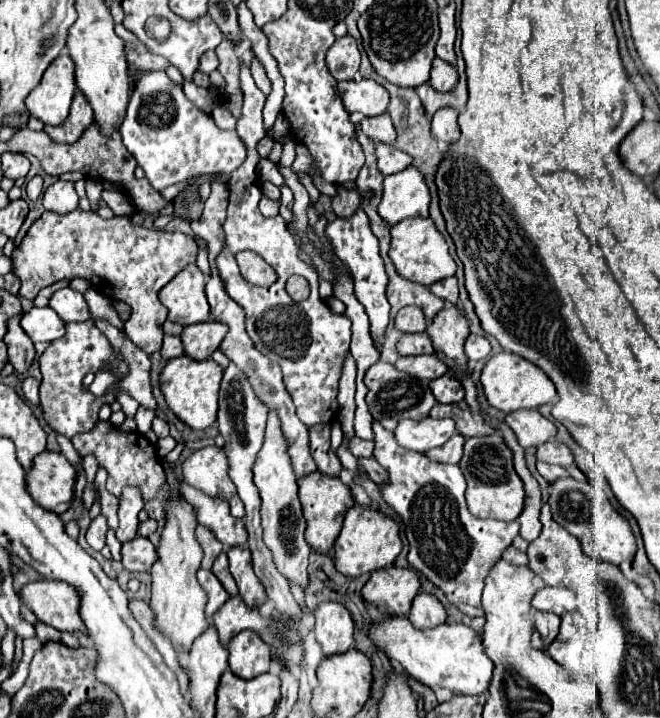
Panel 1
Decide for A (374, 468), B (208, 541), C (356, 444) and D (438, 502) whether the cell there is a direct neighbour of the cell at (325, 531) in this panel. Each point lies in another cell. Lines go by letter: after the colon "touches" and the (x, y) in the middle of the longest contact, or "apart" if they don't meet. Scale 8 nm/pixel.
A: apart
B: apart
C: apart
D: apart

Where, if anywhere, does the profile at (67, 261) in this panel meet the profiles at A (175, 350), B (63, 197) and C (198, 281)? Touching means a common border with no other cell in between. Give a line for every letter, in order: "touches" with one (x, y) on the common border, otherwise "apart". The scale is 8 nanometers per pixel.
A: touches (161, 342)
B: touches (61, 213)
C: touches (165, 285)

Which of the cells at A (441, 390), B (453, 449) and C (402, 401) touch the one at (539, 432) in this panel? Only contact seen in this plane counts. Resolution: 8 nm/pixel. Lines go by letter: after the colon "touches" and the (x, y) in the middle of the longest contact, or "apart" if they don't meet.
A: apart
B: apart
C: apart

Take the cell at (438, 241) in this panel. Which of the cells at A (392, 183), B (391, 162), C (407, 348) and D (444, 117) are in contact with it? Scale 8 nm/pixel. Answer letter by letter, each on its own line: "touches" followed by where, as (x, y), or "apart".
A: touches (410, 217)
B: apart
C: apart
D: apart

